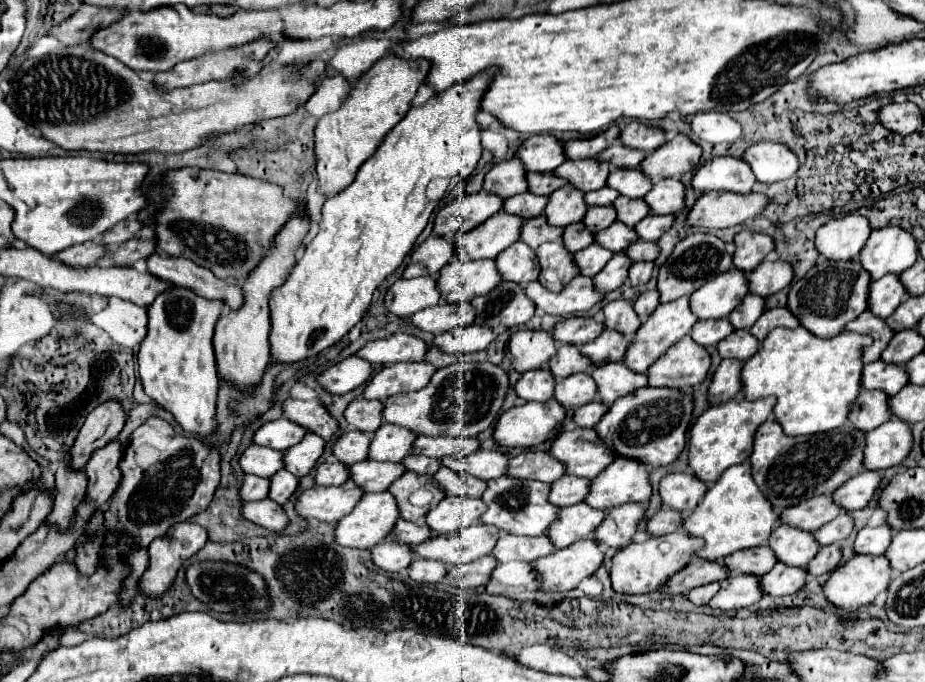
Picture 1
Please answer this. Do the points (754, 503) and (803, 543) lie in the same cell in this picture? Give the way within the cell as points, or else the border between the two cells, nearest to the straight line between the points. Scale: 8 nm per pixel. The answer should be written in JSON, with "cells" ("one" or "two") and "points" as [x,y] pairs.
{"cells":"two","points":[[767,543],[768,538],[771,536],[772,530],[774,530],[774,528],[776,528],[776,526],[779,526],[781,523]]}

